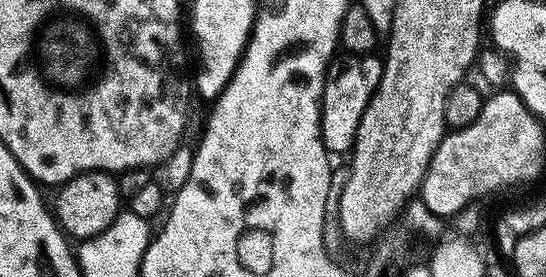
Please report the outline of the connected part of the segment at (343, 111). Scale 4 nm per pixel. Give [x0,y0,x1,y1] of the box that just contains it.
[320,54,384,156]

